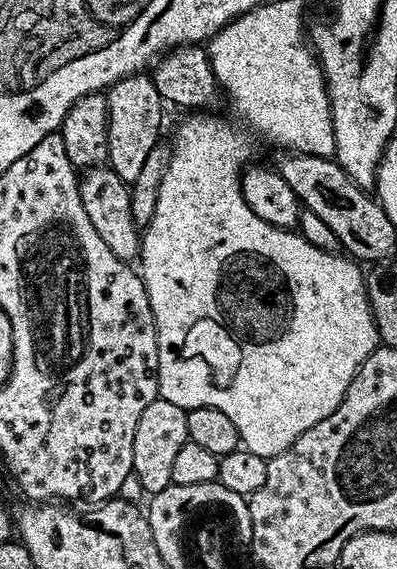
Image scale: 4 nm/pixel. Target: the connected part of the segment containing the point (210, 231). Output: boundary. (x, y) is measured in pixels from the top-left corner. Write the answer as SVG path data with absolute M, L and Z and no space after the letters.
M191 112L186 117L175 130L169 168L157 192L157 208L153 212L153 220L141 234L141 277L149 292L159 345L159 397L186 411L193 408L217 408L225 412L225 416L229 416L229 420L233 420L233 425L237 427L240 443L245 449L269 459L285 452L285 448L289 448L297 436L313 428L313 424L325 420L325 416L339 407L357 368L361 368L363 361L380 345L379 333L367 299L365 274L358 261L339 252L330 254L321 248L313 248L313 244L309 244L309 240L305 240L295 230L282 230L257 217L249 204L245 204L243 183L239 179L248 165L247 157L251 154L246 136L238 134L225 119L214 118L211 112Z

